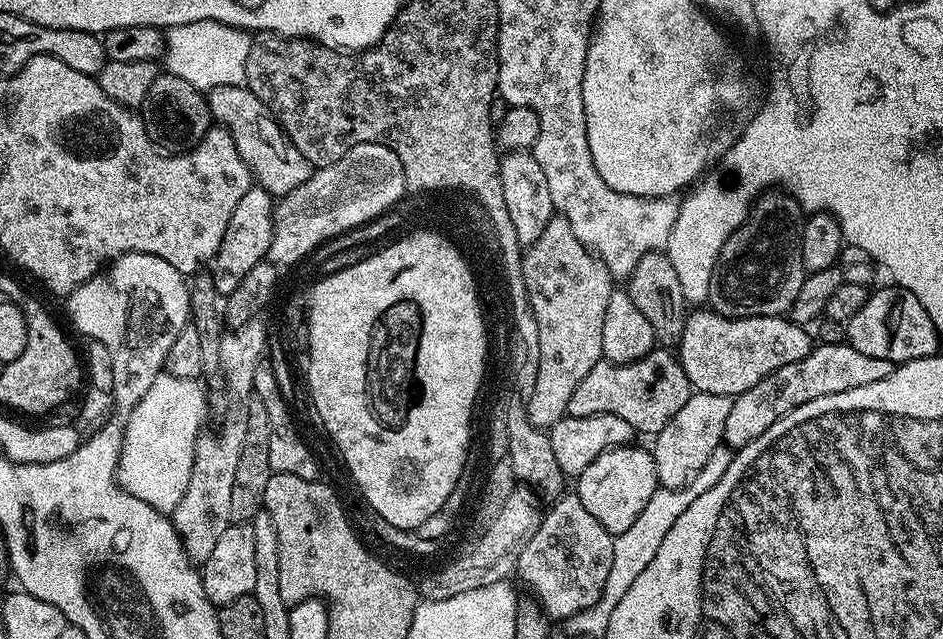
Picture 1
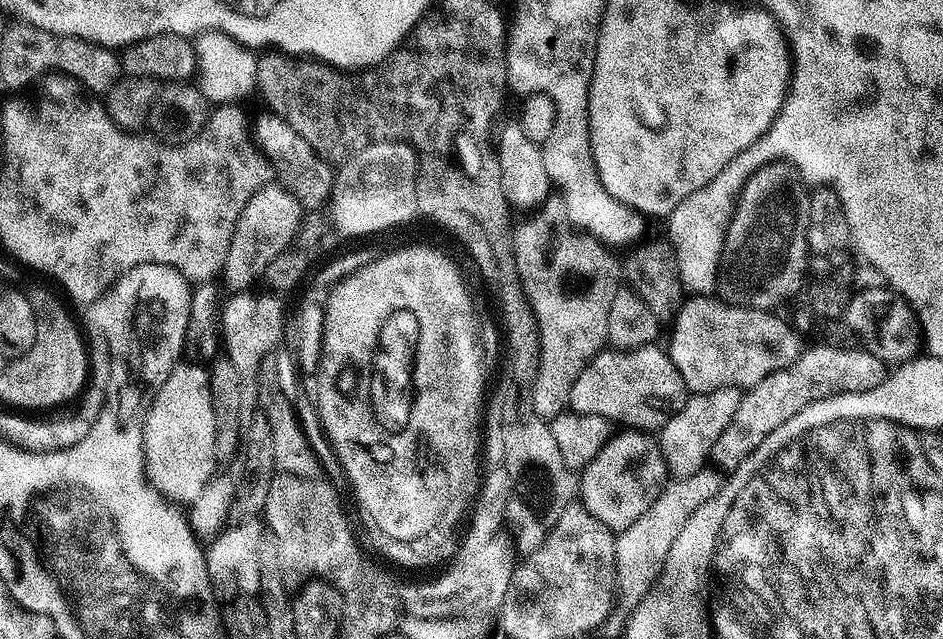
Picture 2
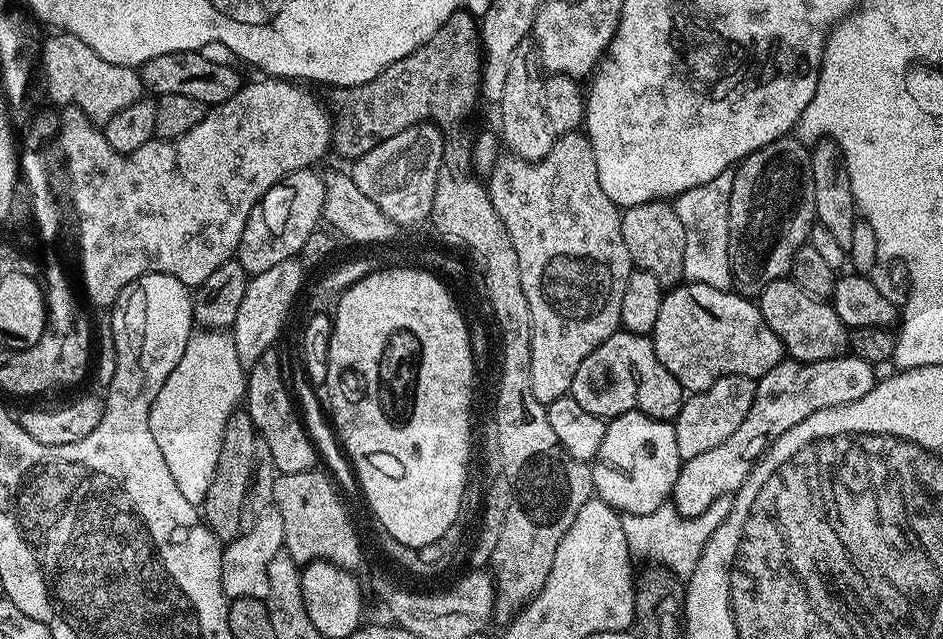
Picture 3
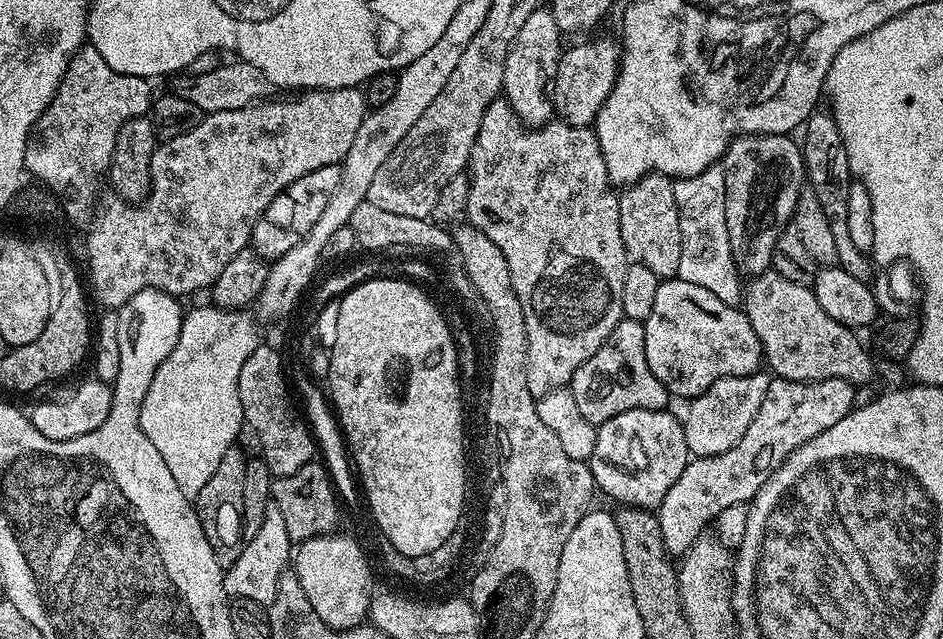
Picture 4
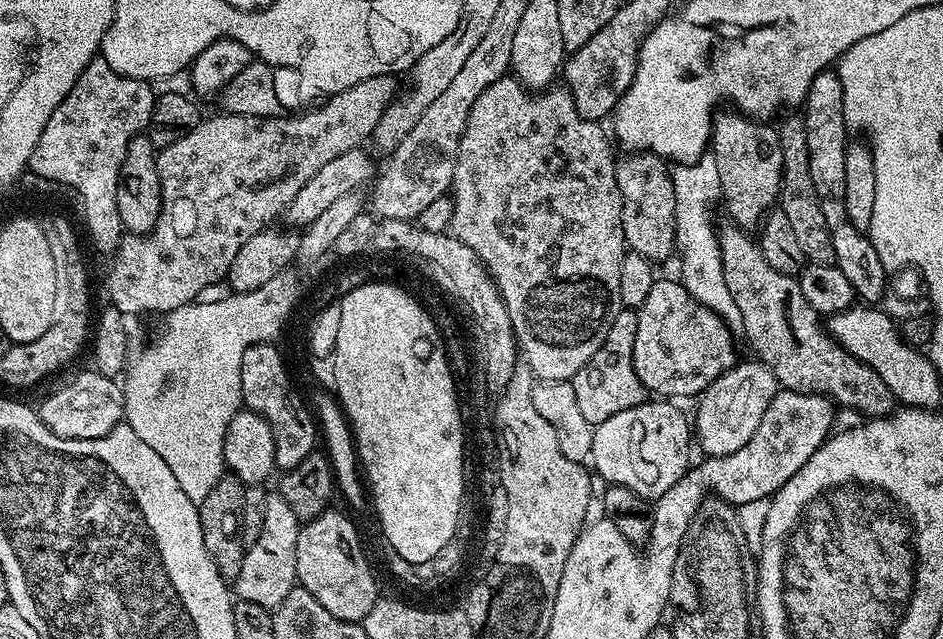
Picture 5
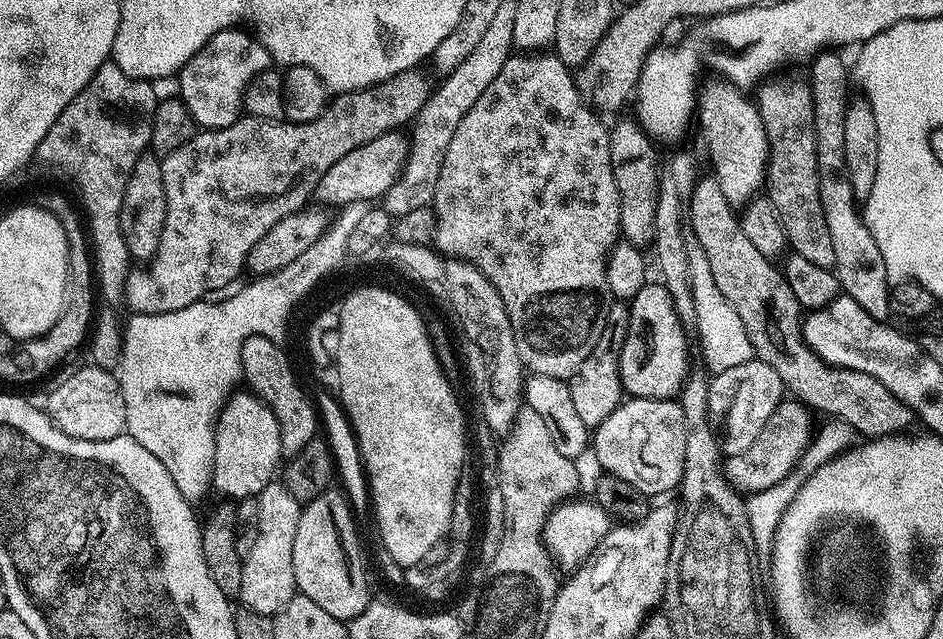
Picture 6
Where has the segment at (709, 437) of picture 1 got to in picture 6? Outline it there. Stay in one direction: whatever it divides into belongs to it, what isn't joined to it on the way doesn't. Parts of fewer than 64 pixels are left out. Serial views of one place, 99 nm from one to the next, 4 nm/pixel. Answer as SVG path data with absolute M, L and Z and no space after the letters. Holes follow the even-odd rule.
M755 358L750 362L742 362L742 366L733 366L730 370L715 373L709 379L708 389L709 413L713 417L721 416L724 419L722 448L728 456L737 456L754 446L754 438L762 434L762 426L770 422L770 414L774 414L774 410L786 396L782 378L778 378L774 366Z

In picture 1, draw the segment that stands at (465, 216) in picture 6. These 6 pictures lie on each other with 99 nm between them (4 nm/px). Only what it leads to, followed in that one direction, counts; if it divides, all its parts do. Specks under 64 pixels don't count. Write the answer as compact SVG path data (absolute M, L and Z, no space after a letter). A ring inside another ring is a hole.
M559 214L553 215L540 237L527 245L522 256L522 267L528 301L534 310L534 318L538 318L538 361L541 367L529 418L532 425L540 429L548 421L556 424L568 415L570 398L574 395L574 390L578 390L578 382L582 382L582 378L586 378L586 374L590 374L590 370L594 370L594 366L603 357L602 321L606 318L606 305L614 291L614 277L585 244L578 242L574 230L570 230L564 217Z

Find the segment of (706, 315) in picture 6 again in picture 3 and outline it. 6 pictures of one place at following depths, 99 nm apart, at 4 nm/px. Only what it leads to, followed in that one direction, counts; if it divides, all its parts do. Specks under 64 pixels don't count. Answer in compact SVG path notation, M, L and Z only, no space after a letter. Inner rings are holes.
M727 171L675 197L674 207L686 230L685 281L715 288L732 288L732 271L728 268L728 207L731 189L732 172Z

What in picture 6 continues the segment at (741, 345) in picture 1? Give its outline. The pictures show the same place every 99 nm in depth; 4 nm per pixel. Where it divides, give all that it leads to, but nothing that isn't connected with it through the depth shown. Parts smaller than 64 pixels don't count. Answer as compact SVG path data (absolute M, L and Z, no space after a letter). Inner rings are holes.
M645 282L642 290L628 304L628 329L626 342L620 355L620 386L629 397L641 400L666 400L675 397L684 384L684 378L690 371L688 365L688 342L684 338L686 330L681 326L674 302L665 290L663 283Z

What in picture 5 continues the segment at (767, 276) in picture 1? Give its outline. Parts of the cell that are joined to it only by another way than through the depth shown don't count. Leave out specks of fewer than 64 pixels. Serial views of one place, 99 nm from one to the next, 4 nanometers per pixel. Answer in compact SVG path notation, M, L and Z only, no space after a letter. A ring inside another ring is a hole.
M735 110L724 111L712 121L710 154L718 166L722 204L728 207L727 219L737 228L752 230L777 207L780 199L784 177L780 134L771 123L757 122Z

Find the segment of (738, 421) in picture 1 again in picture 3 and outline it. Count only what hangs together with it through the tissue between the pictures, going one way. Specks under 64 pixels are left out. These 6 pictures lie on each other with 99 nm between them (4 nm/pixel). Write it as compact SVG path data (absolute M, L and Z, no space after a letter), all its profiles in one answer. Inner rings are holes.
M851 354L809 364L791 358L781 360L774 370L756 380L754 402L746 418L742 418L742 426L718 442L718 446L710 446L710 450L681 463L670 503L685 518L702 515L716 498L733 495L742 482L746 482L753 462L759 460L779 436L786 434L790 426L798 426L802 418L810 418L810 414L818 414L818 410L846 406L858 402L858 398L866 398L878 383L876 372L873 365Z

